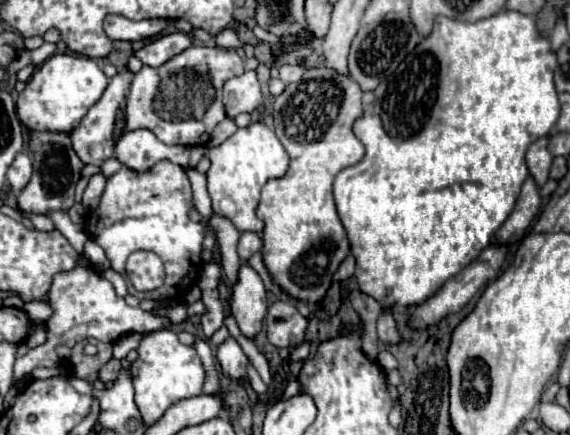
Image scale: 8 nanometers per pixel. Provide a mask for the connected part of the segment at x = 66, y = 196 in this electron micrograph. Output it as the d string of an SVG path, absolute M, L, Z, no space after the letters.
M32 131L30 133L30 151L34 157L34 173L30 183L18 195L18 207L26 213L46 213L50 209L64 209L68 211L74 205L74 187L80 177L80 163L78 155L72 149L70 133L52 133L52 131Z

